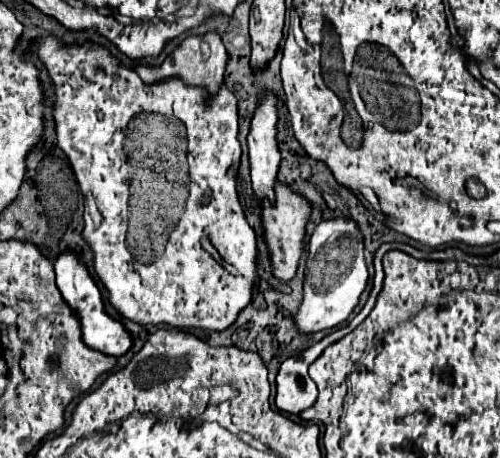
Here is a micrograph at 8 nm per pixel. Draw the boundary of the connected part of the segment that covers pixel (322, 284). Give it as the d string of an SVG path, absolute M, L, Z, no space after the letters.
M335 217L321 221L309 239L309 257L305 265L305 289L303 303L293 315L301 333L317 333L331 329L349 319L359 303L361 293L369 283L369 269L365 263L363 231L351 217Z

